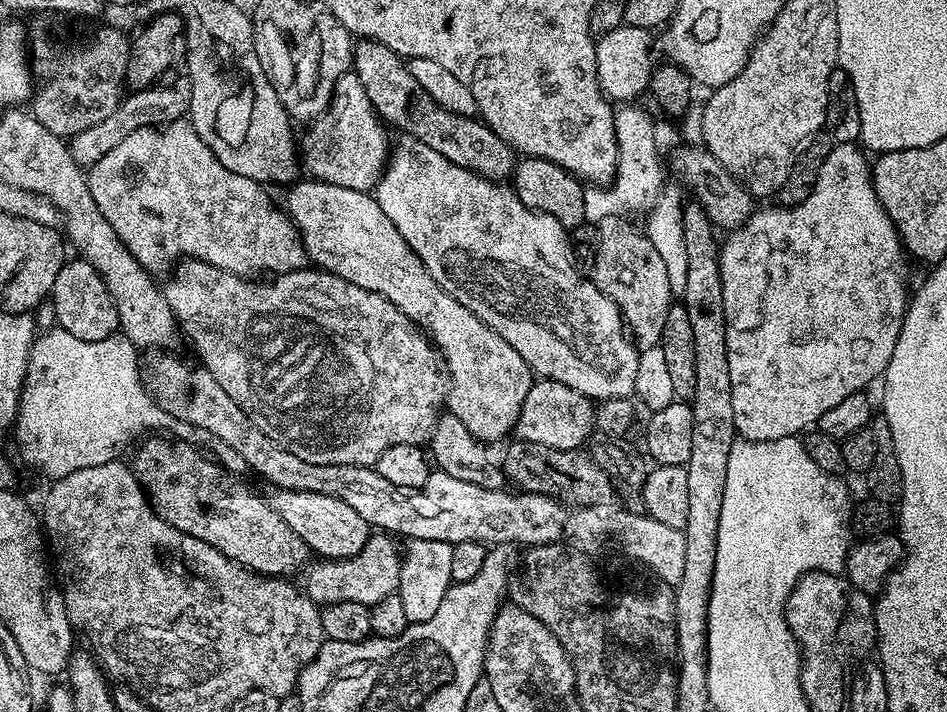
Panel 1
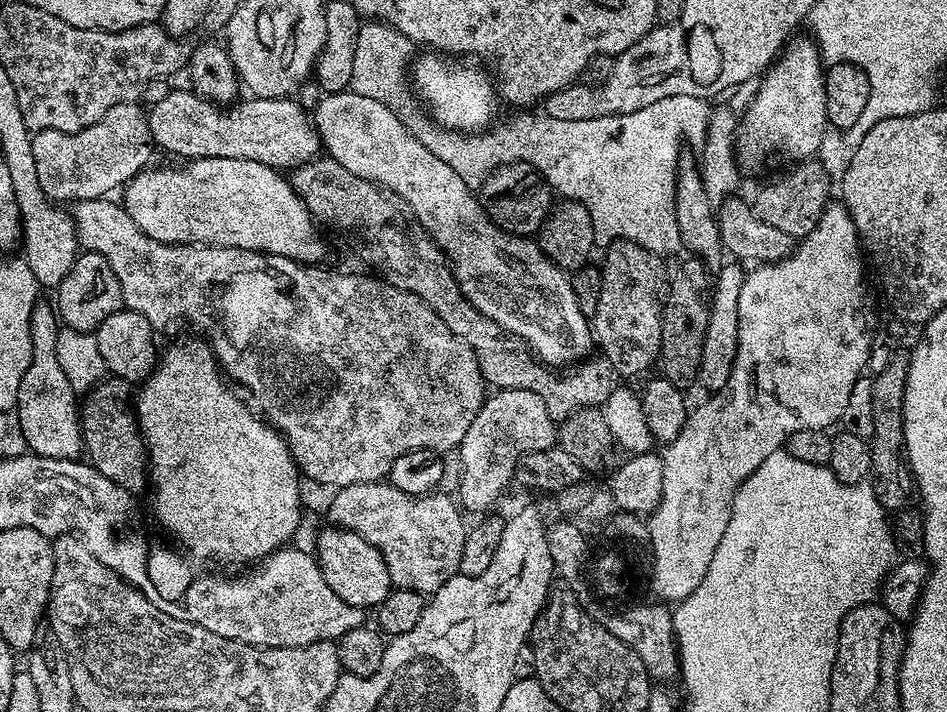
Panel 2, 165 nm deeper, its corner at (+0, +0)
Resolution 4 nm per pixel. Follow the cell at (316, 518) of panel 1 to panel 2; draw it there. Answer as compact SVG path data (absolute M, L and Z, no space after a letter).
M324 526L316 536L314 555L322 578L326 578L326 586L330 586L330 590L334 590L334 594L338 594L338 598L342 598L342 602L350 606L365 610L375 609L393 590L394 585L390 570L386 570L384 555L370 546L366 538L350 530Z

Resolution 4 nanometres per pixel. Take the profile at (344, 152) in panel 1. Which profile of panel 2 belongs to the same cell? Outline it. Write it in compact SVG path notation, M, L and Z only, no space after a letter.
M187 87L169 90L162 102L151 105L147 109L148 135L153 145L165 148L176 156L184 156L188 160L210 158L246 158L254 162L262 162L277 170L291 170L299 164L315 160L321 155L322 145L316 132L313 117L296 101L296 98L247 98L241 104L221 106L211 100L205 100Z

